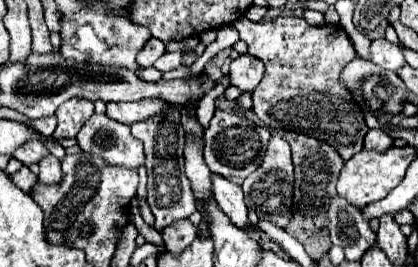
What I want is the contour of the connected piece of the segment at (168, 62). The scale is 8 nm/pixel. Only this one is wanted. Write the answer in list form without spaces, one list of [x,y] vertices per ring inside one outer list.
[[[168,52],[168,54],[164,54],[164,56],[160,56],[156,60],[154,68],[160,70],[160,72],[168,72],[168,70],[178,68],[180,64],[182,64],[182,54],[180,52]]]

